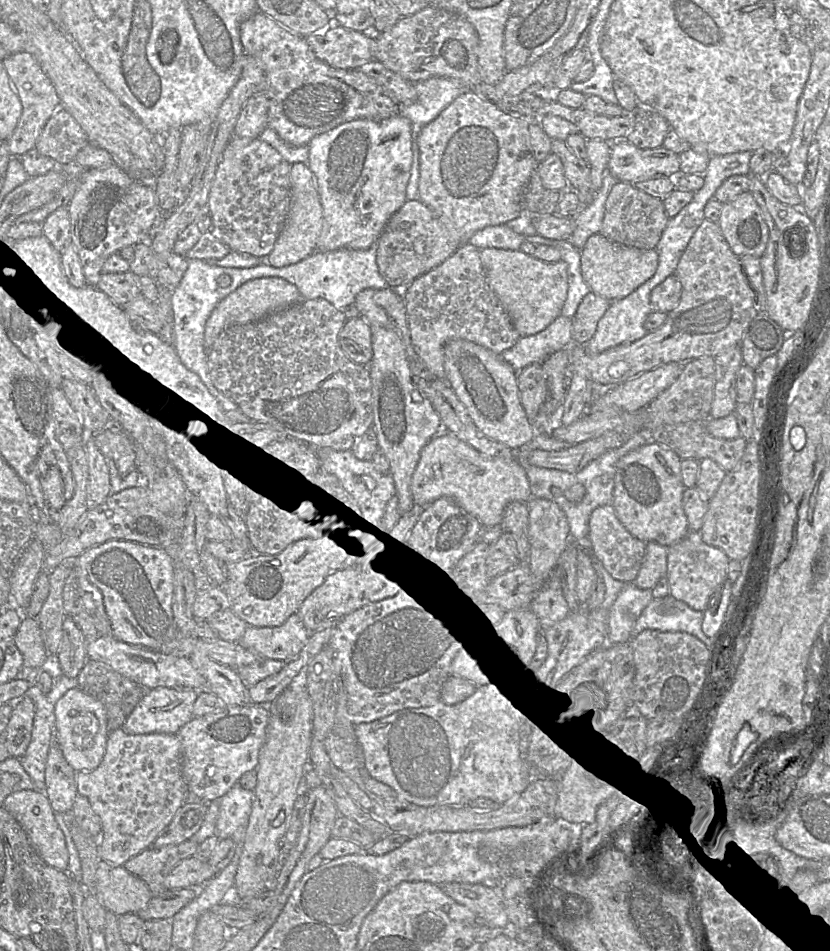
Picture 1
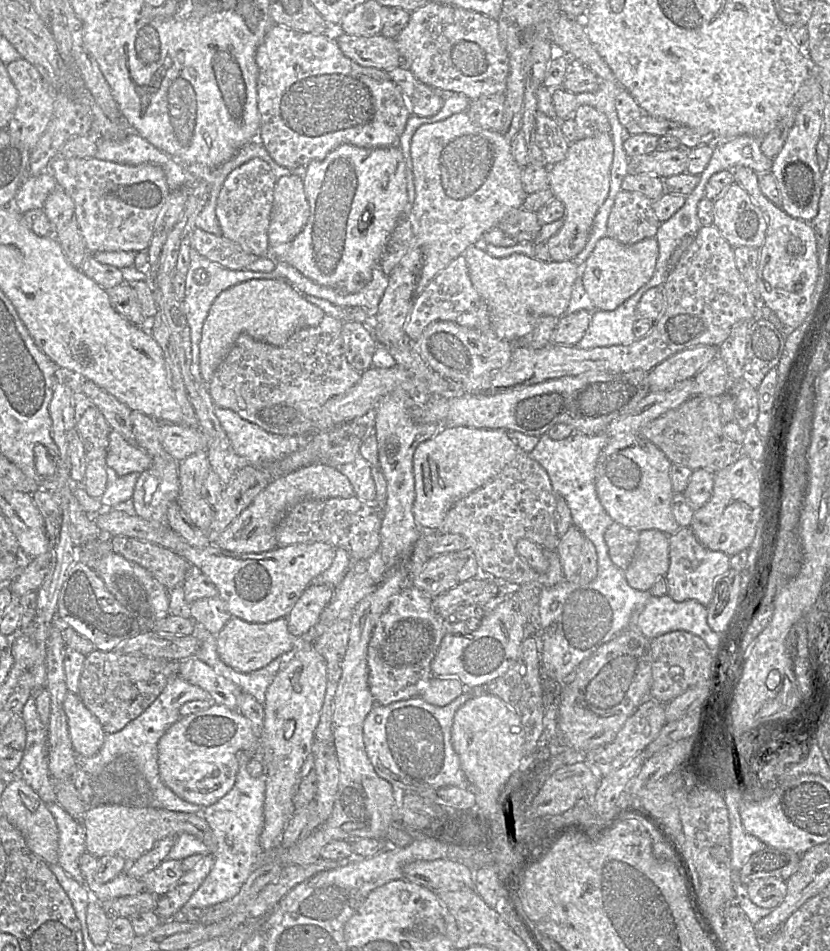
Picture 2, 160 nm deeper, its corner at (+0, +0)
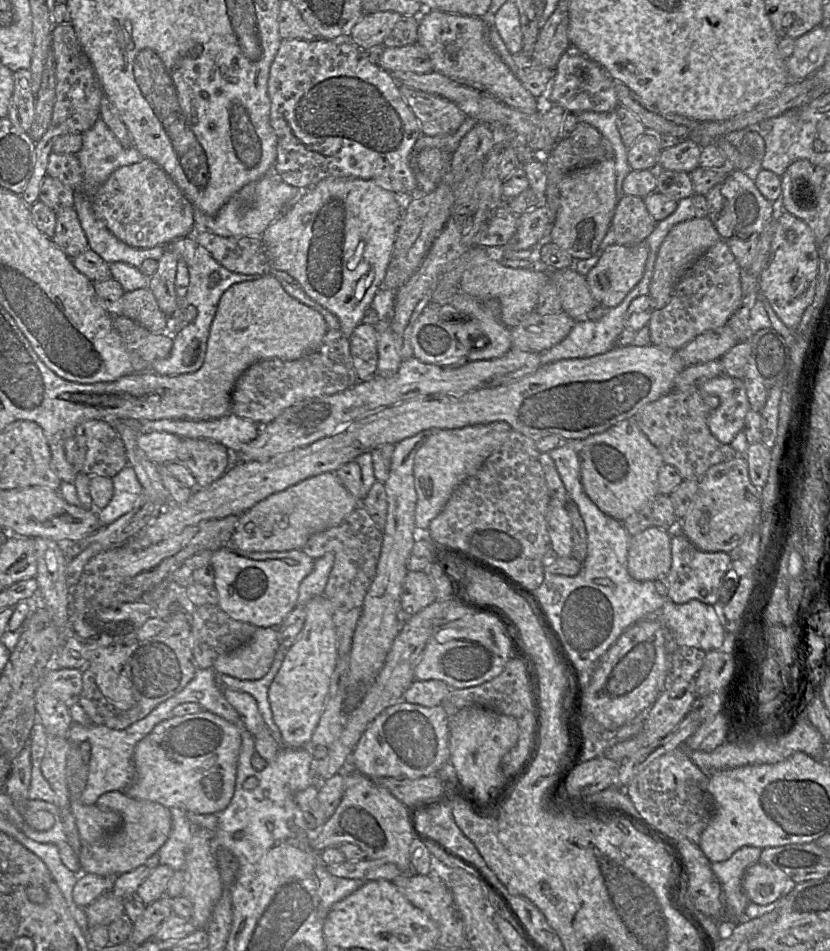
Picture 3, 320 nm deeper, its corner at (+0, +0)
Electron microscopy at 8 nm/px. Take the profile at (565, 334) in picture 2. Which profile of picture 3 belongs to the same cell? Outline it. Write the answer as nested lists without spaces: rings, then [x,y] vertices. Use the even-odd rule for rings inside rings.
[[[534,310],[511,329],[513,347],[543,353],[564,340],[575,324],[564,311],[540,315]]]

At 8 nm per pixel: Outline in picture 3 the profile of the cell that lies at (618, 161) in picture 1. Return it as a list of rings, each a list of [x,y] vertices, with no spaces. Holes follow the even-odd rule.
[[[679,139],[679,142],[669,148],[662,149],[658,159],[659,169],[683,171],[690,173],[699,166],[702,147],[690,139]]]

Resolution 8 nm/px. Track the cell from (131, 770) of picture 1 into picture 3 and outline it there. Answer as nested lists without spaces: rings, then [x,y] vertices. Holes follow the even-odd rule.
[[[95,873],[81,874],[73,890],[75,903],[80,907],[86,908],[102,894],[112,890],[117,876]]]

